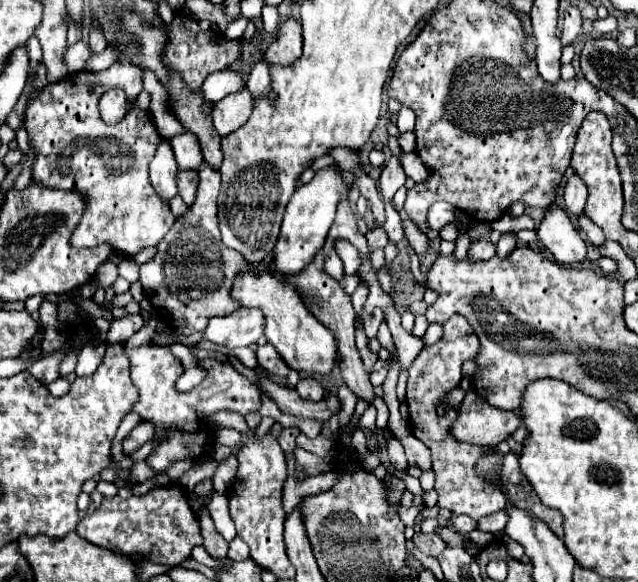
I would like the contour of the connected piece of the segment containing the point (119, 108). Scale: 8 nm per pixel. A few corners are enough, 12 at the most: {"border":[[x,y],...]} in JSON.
{"border":[[107,90],[99,100],[101,118],[117,124],[125,116],[125,94]]}

